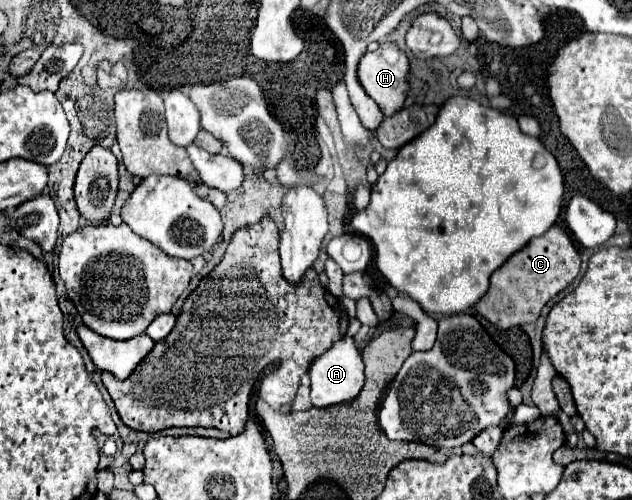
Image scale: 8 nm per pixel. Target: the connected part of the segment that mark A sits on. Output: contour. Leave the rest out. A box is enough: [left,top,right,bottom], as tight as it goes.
[310,337,364,407]

